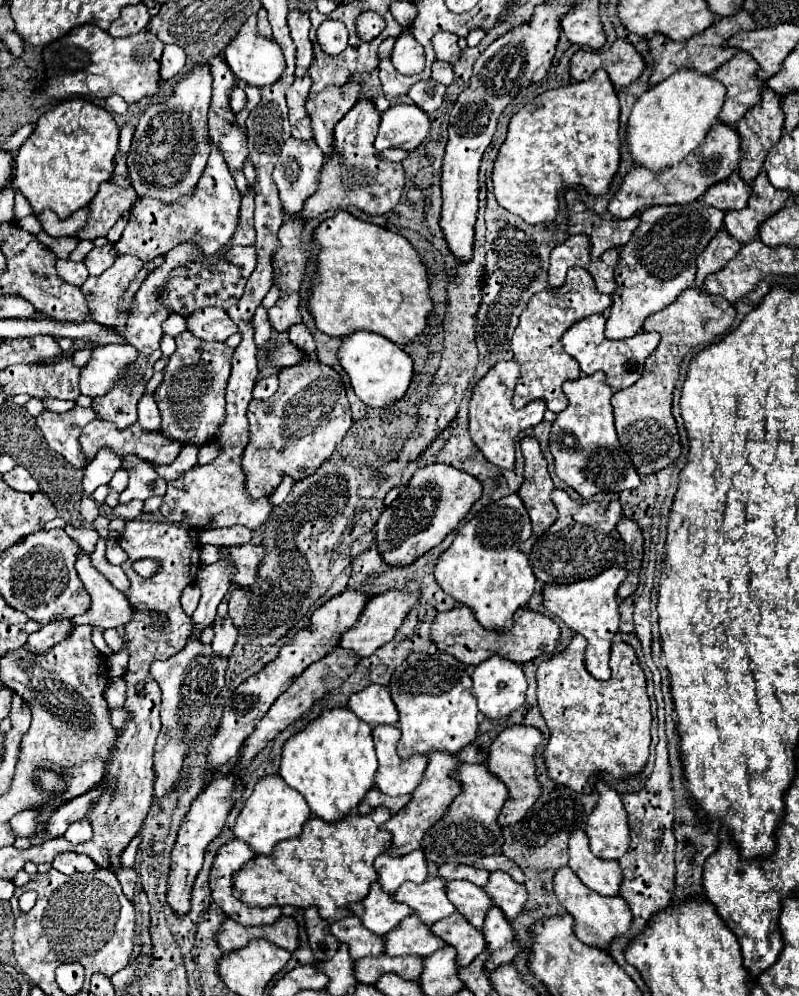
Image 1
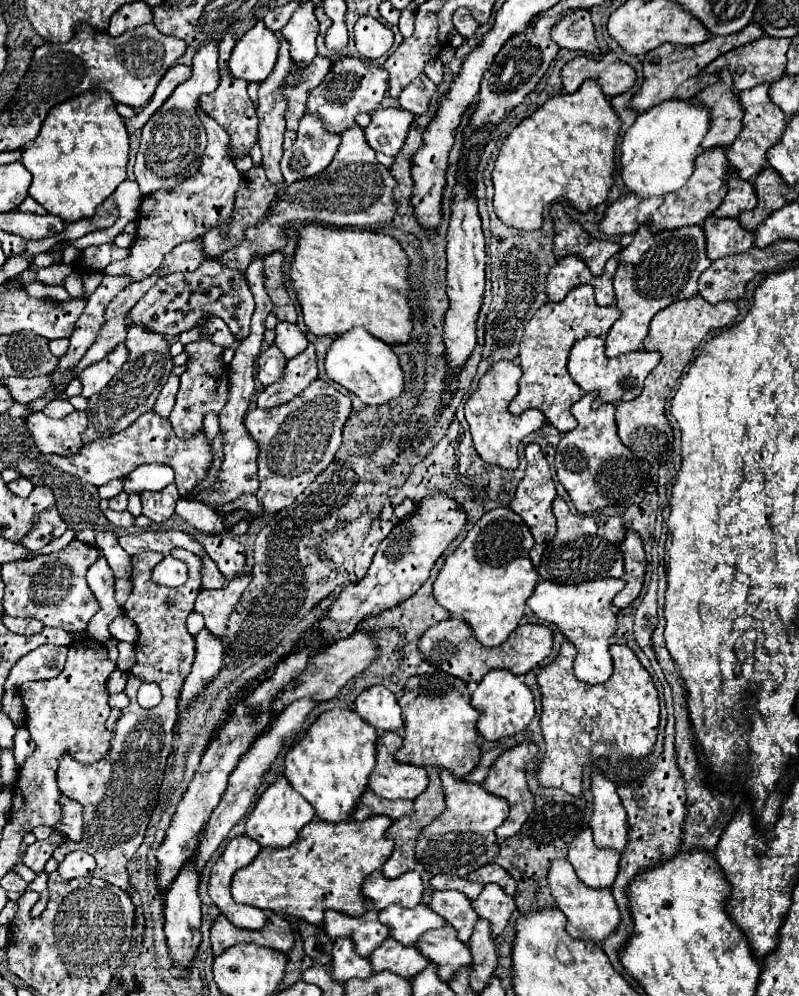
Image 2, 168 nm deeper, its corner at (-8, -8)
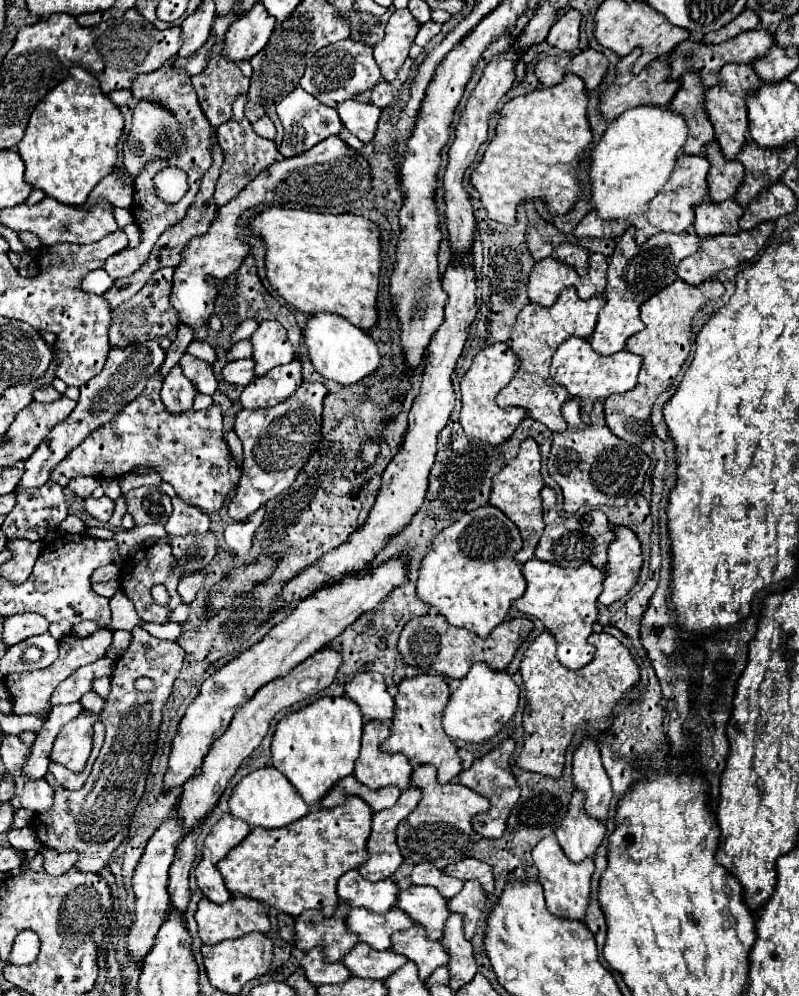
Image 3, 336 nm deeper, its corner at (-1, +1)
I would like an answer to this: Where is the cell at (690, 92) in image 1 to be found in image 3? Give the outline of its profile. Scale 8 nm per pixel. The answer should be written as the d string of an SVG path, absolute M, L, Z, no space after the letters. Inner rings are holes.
M639 106L623 112L615 118L607 130L603 132L597 146L591 150L591 166L589 166L589 180L591 180L591 206L601 216L601 220L631 220L635 218L643 204L653 200L663 184L669 180L675 160L681 156L681 148L687 138L687 124L685 118L673 114L669 108L657 106Z

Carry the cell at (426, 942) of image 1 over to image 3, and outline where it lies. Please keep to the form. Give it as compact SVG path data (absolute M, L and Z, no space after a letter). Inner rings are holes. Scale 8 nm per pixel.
M357 942L349 954L341 960L345 968L355 978L371 978L371 980L385 980L389 974L393 974L397 968L401 968L407 958L399 956L391 950L371 950L367 944Z

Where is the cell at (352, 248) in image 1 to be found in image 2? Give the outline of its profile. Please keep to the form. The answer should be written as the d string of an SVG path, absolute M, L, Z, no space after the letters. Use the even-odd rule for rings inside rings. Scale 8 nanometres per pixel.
M306 225L300 229L300 243L290 267L290 279L302 305L304 323L314 335L344 335L354 327L366 329L370 335L388 345L404 345L412 337L412 307L410 307L410 275L408 255L402 245L382 233L350 227Z

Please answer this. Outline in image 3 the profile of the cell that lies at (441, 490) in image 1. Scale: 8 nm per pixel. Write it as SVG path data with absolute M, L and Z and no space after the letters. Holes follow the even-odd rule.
M393 558L367 576L347 576L335 586L315 592L313 596L301 600L283 622L275 624L261 642L253 644L249 650L245 650L243 654L227 662L223 668L219 668L215 674L211 674L203 682L199 696L189 704L177 728L177 736L171 742L169 768L163 778L163 790L183 786L191 776L197 774L203 756L209 752L213 740L225 732L235 710L239 710L263 684L277 676L289 674L293 666L313 656L313 652L325 648L327 642L339 636L341 630L353 624L363 612L373 610L393 590L393 586L403 584L405 574L407 570L403 558Z

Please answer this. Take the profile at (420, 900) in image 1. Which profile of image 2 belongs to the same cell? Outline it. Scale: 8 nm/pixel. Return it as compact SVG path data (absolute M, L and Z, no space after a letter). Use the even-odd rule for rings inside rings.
M418 903L410 909L400 905L386 907L380 911L380 921L390 927L390 937L402 945L414 945L424 931L446 925L444 919L440 919L440 915L436 915L426 903Z

